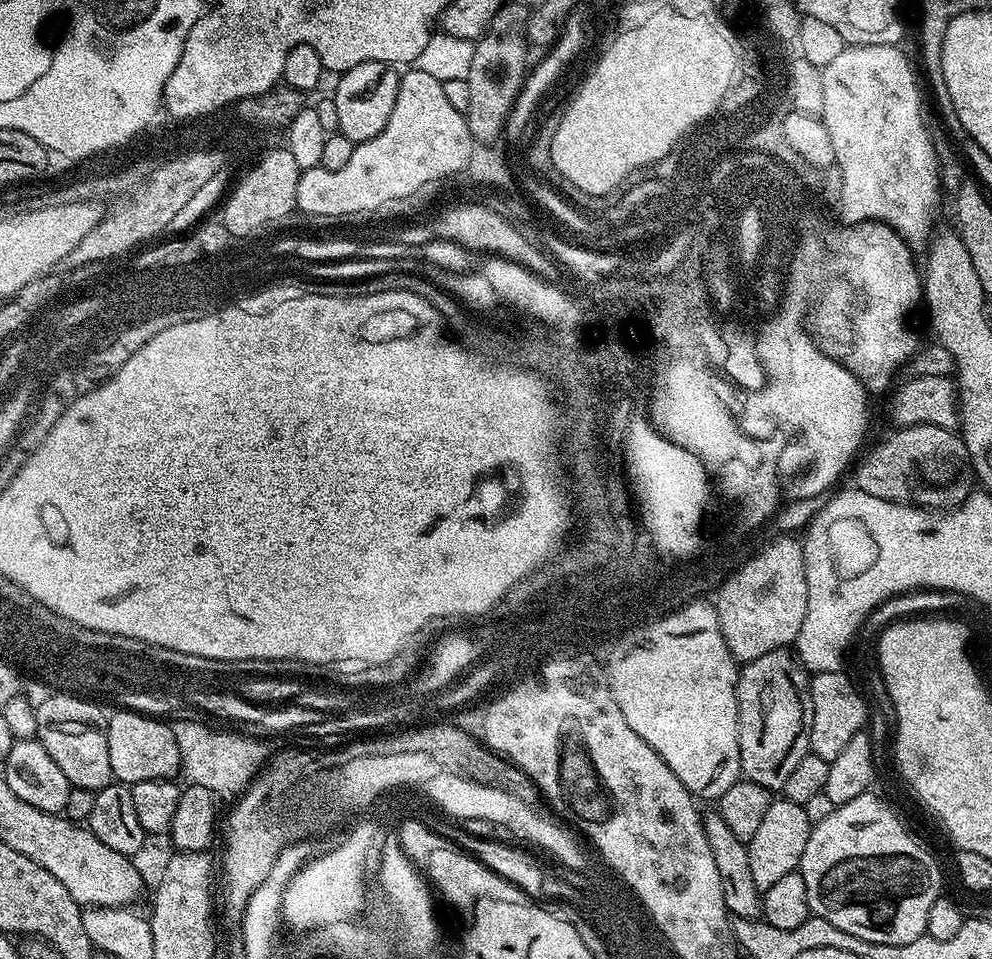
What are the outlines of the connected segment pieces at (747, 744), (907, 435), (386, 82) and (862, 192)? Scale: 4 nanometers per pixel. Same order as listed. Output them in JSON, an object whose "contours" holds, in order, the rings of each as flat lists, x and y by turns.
{"contours":[[[779,648,747,661,736,681,738,742,743,779,769,790,783,789,794,768,810,752,810,673,791,651]],[[915,424,909,428,896,428,893,436,876,444,868,453,859,457,858,463,851,469,851,483,866,494,874,494,874,498,882,498,899,504,915,504,917,508,929,510,951,510,968,497,974,488,972,464,968,461,968,451,963,436,953,429,930,424]],[[362,62,339,77,334,99,338,106,339,135,350,138,357,145,382,134,386,122,390,122,390,113,398,98,398,86,401,73,386,62]],[[858,44,846,46,834,62,830,62,822,70,822,123,830,134,830,146,834,146,834,164,840,167,838,175,838,216,845,224,860,224,863,220,877,220,886,226,890,226,897,234,908,243,909,246,927,245,933,231,936,211,940,208,940,185,939,162,936,161,935,148,929,136,929,125,924,125,924,108,920,105,920,88,916,85,916,76,912,73,912,64,900,53,901,49,894,44]]]}

